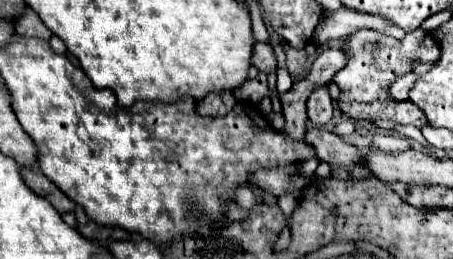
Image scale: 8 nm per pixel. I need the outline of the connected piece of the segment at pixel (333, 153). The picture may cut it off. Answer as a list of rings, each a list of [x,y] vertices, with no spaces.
[[[317,126],[307,128],[305,142],[309,146],[315,146],[313,150],[317,158],[327,162],[329,166],[347,168],[349,164],[361,164],[361,152],[355,146],[343,142],[337,134],[327,132],[325,128],[317,128]]]

